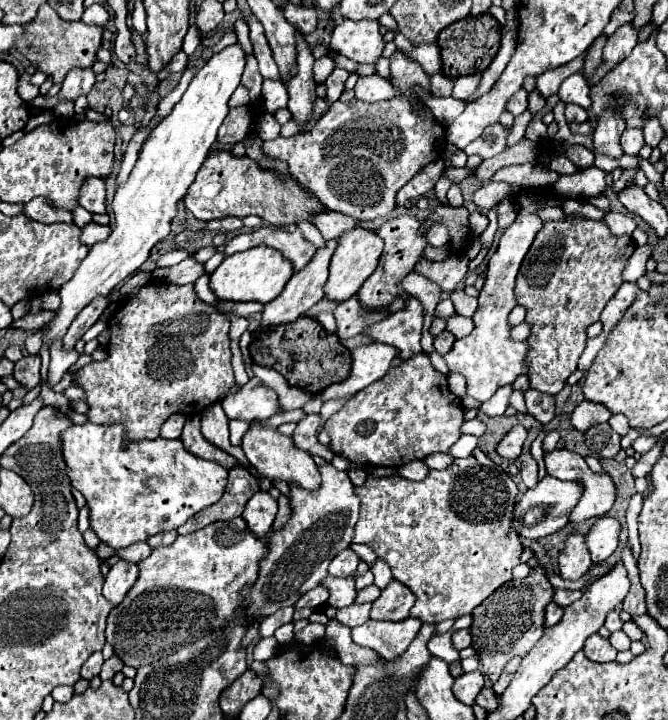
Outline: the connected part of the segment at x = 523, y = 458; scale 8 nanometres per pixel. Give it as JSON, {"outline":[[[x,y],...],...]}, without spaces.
{"outline":[[[522,450],[522,454],[520,454],[518,460],[520,460],[520,474],[522,474],[524,484],[526,484],[528,488],[536,486],[536,482],[538,482],[538,464],[536,464],[536,460],[532,458],[530,450]]]}

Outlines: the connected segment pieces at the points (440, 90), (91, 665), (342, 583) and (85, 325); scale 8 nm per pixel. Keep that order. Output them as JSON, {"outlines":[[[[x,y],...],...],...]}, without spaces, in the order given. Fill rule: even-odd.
{"outlines":[[[[432,74],[432,94],[434,96],[450,96],[454,80],[446,78],[444,74]]],[[[96,652],[90,660],[86,660],[86,664],[84,664],[84,666],[82,666],[82,670],[80,670],[80,676],[82,676],[82,678],[86,678],[86,680],[92,680],[94,676],[98,676],[98,674],[100,674],[102,664],[104,664],[102,652]]],[[[326,576],[322,582],[322,586],[328,588],[328,600],[326,604],[334,606],[334,608],[344,608],[350,606],[352,600],[356,598],[356,590],[354,590],[354,578],[352,576]]],[[[98,296],[90,306],[86,306],[86,308],[74,318],[74,322],[70,324],[70,328],[68,328],[66,336],[64,336],[64,348],[74,348],[74,344],[76,344],[76,342],[82,338],[82,334],[100,318],[100,314],[106,310],[108,304],[110,304],[108,298],[100,300],[100,296]]]]}

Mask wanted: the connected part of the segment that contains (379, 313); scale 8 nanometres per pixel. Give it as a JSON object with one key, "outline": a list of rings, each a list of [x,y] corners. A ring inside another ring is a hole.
{"outline":[[[354,296],[354,298],[338,304],[338,308],[334,310],[334,318],[336,318],[336,326],[338,326],[336,336],[338,336],[340,342],[344,342],[344,340],[348,340],[352,336],[358,336],[362,332],[362,328],[366,328],[368,324],[372,324],[376,320],[382,320],[388,312],[396,312],[402,306],[404,306],[402,300],[394,300],[384,310],[376,310],[376,312],[366,312],[364,314],[364,310],[358,310],[358,298]],[[346,304],[348,304],[350,310],[346,310]]]}

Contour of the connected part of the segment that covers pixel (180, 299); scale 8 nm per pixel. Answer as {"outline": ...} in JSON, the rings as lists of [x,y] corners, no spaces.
{"outline":[[[150,280],[138,290],[138,294],[124,300],[110,318],[108,358],[102,362],[90,362],[74,374],[74,386],[82,388],[86,394],[88,420],[100,424],[120,420],[126,426],[128,440],[154,440],[168,416],[176,412],[184,412],[184,416],[202,414],[210,404],[218,402],[220,396],[236,392],[228,326],[228,316],[214,306],[204,304],[196,296],[192,284],[180,286],[164,280]]]}

